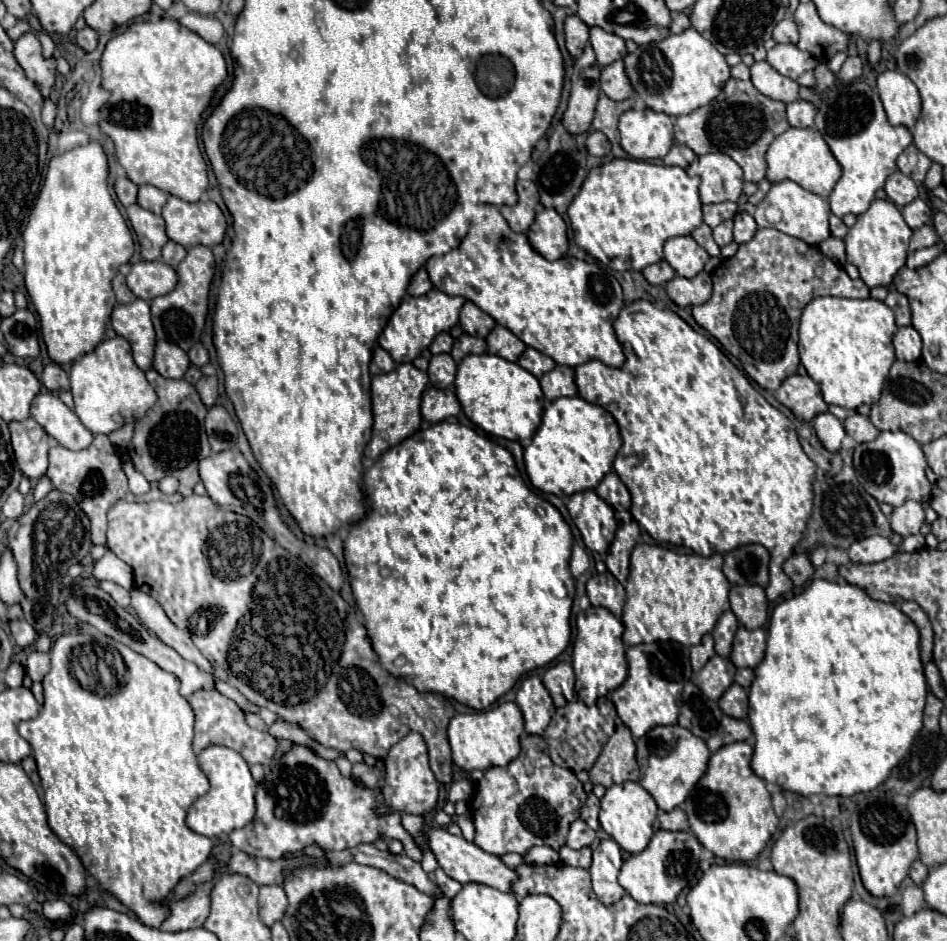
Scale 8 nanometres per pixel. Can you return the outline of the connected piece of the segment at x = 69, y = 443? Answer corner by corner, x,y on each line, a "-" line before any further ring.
38,393
30,407
32,417
66,449
84,449
92,443
92,433
80,423
74,411
70,411
56,395

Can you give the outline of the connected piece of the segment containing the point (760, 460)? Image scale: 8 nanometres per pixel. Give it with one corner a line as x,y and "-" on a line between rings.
638,299
638,301
632,301
632,303
626,303
620,309
620,315
614,321
614,331
616,331
616,337
620,339
624,355
626,355
624,365
622,367
608,367
602,361
592,359
592,361
588,361
584,365
574,367
574,381
576,381
576,387
578,387
578,395
582,399
586,399
588,403
602,405
616,419
618,427
620,427
622,447
620,447
620,451
618,451
618,455
614,459
614,471
618,473
618,477
622,479
622,483
628,487
628,491
632,495
632,507
630,507
632,517
638,521
640,527
644,527
650,533
650,537
655,541
674,543
674,546
682,545
704,557
712,555
712,549
713,552
716,551
716,553
724,555
724,553
740,547
740,545
760,543
772,553
770,583
766,587
768,599
774,601
780,595
792,591
794,585
788,583
788,575
782,571
782,563
794,553
794,547
798,545
798,541
800,541
800,537
804,533
804,525
806,525
806,521
808,521
808,517
812,513
812,477
814,477
814,469
816,469
816,465
806,457
806,453
802,451
802,447
798,443
794,423
782,411
772,407
750,385
750,381
744,377
744,373
708,337
694,331
674,311
656,309
650,301

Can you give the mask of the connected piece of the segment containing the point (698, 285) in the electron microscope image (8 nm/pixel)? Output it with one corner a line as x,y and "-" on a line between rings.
700,271
692,279
674,277
666,283
666,293
678,307
700,305
712,295
712,279
706,271

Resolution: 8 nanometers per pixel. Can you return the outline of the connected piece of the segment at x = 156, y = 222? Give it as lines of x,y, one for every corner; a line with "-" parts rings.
138,205
126,207
130,225
138,237
140,243
140,253
146,261
156,261
160,259
160,251
166,245
168,237
164,231
164,219
160,215
154,215

